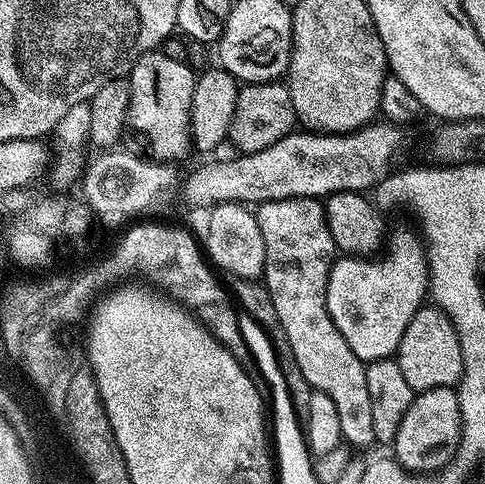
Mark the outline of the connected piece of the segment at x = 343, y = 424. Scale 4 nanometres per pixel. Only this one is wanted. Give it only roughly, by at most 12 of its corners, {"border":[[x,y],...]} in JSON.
{"border":[[315,198],[256,207],[263,281],[350,447],[375,443],[366,363],[331,320],[339,251]]}

